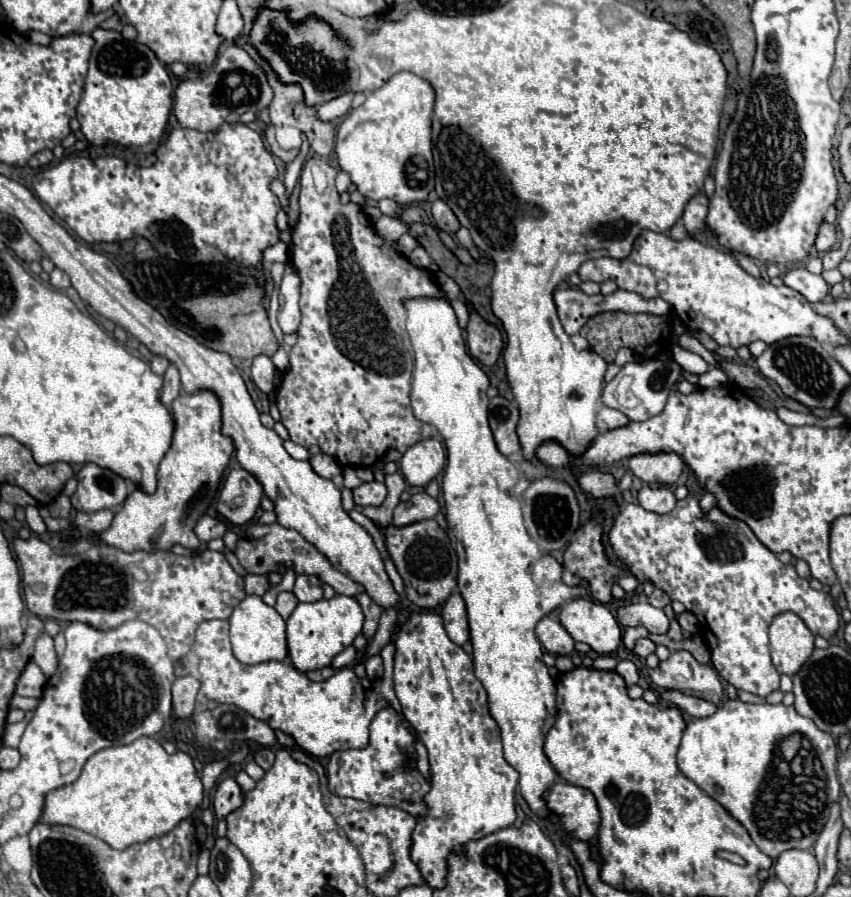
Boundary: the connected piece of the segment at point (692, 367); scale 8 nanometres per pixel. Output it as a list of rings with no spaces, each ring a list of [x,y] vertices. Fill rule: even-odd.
[[[674,344],[672,352],[674,352],[674,360],[676,360],[686,372],[690,372],[690,374],[704,374],[704,372],[708,370],[708,364],[706,364],[700,356],[696,356],[694,352],[682,350],[678,344]]]

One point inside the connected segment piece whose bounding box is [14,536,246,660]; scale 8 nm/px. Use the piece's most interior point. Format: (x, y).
(104, 587)

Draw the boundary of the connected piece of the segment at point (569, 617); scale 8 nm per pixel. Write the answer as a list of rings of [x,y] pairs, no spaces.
[[[576,598],[560,608],[558,618],[576,642],[586,642],[598,654],[614,652],[622,640],[616,618],[600,602]]]

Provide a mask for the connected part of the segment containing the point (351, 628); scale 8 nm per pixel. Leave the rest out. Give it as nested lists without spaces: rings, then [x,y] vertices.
[[[336,594],[332,600],[318,600],[310,604],[298,604],[288,618],[286,640],[288,656],[298,672],[320,670],[332,664],[332,658],[352,644],[352,640],[362,632],[364,614],[356,598]]]

